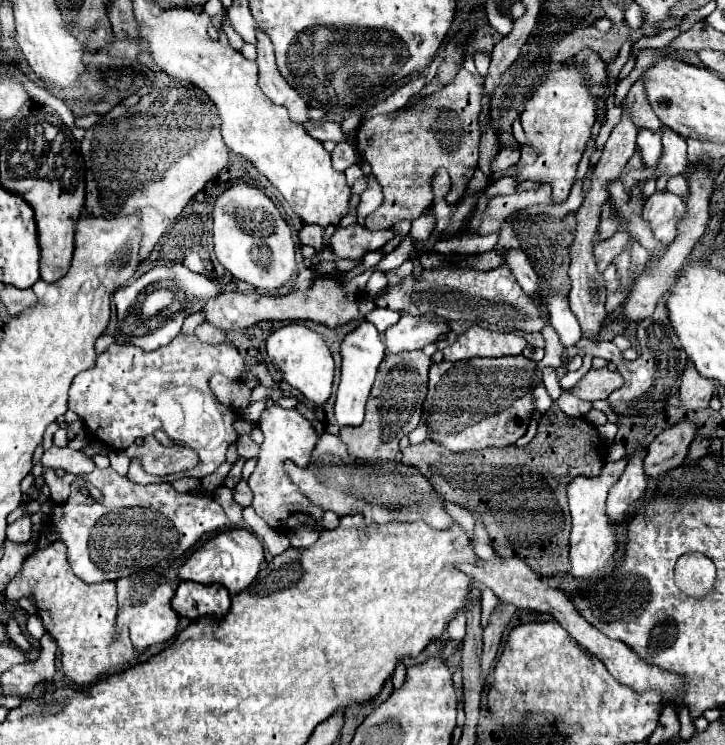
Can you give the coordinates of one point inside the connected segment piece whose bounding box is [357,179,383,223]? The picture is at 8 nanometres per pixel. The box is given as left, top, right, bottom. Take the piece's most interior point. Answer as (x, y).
(371, 199)

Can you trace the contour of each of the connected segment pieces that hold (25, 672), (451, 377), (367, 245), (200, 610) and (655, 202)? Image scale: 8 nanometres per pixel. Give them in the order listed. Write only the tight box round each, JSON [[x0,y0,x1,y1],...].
[[1,633,57,697],[425,357,541,451],[331,225,393,261],[171,581,231,621],[643,191,687,245]]

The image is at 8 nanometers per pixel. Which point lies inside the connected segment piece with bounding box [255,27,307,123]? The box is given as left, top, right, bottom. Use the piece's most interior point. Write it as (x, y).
(272, 84)

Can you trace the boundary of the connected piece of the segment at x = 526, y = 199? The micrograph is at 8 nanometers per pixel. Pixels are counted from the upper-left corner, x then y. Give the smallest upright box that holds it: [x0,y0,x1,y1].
[477,185,553,235]

